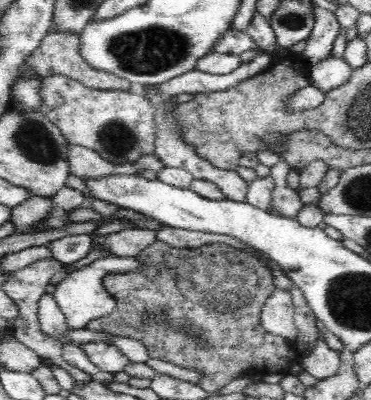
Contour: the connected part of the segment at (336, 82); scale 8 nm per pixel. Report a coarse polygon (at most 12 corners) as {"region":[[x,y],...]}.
{"region":[[330,56],[308,65],[309,82],[324,93],[348,82],[354,68]]}

